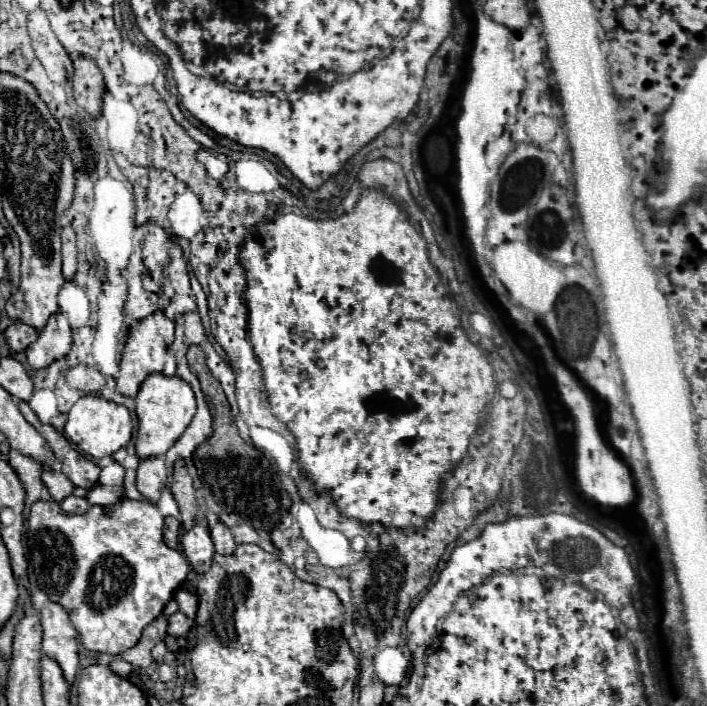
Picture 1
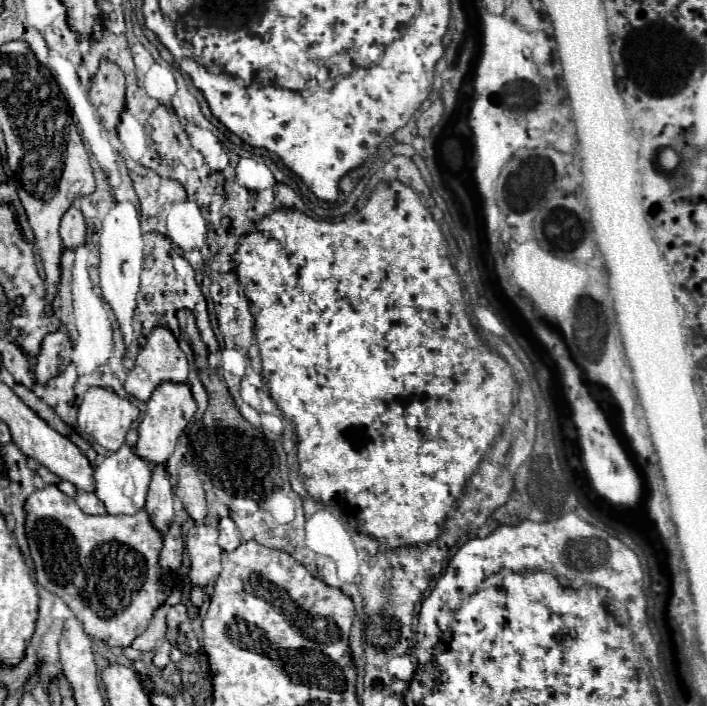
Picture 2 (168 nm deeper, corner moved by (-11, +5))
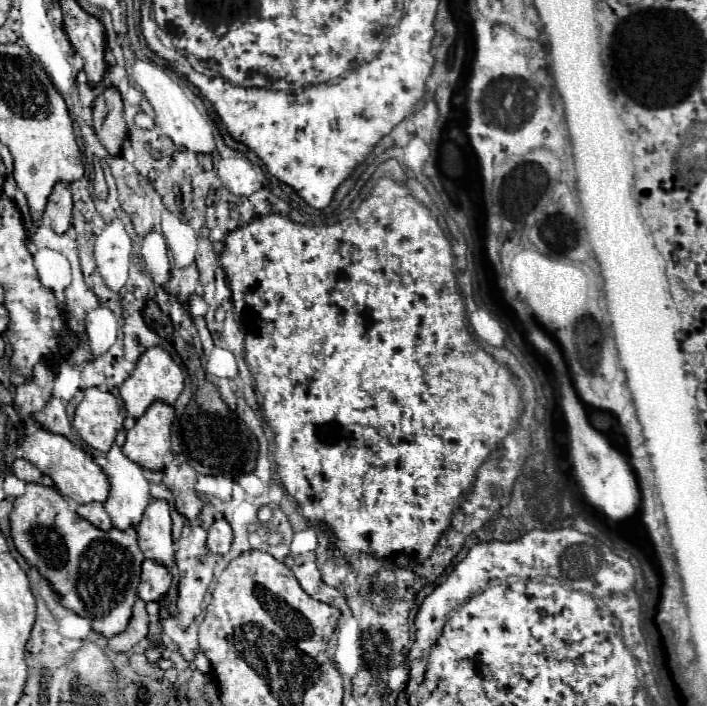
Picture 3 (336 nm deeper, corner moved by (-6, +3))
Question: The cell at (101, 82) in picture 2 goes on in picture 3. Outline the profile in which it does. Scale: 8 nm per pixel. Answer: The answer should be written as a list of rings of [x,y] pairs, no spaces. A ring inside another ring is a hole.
[[[107,88],[93,108],[93,130],[99,142],[111,156],[119,156],[127,138],[127,126],[123,120],[123,102],[117,88]]]

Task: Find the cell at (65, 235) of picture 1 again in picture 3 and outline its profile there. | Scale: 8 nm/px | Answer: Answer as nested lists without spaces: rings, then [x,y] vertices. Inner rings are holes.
[[[57,182],[53,186],[51,196],[47,198],[47,206],[45,206],[45,218],[51,222],[51,228],[59,234],[67,232],[69,224],[71,224],[71,208],[73,208],[73,200],[71,200],[71,192],[67,188],[67,184]]]

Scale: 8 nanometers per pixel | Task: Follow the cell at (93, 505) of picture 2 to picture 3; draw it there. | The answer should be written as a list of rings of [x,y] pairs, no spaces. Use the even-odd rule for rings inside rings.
[[[91,502],[91,504],[81,504],[77,506],[77,514],[81,518],[85,518],[87,522],[91,522],[93,526],[97,526],[99,530],[111,530],[113,524],[111,524],[111,518],[107,516],[103,504],[99,502]]]

